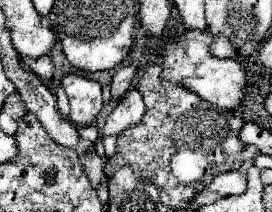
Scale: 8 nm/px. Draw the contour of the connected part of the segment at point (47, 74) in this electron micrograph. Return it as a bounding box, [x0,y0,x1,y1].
[19,55,53,79]

